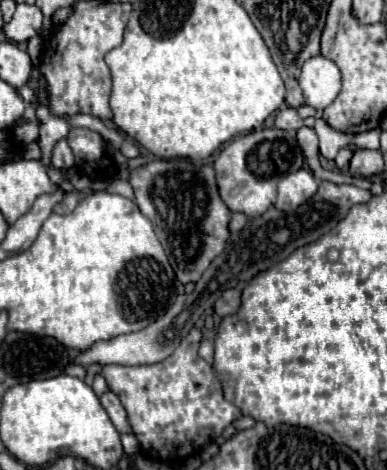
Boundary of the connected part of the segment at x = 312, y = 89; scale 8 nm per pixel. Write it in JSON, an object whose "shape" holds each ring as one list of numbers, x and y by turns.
{"shape":[[314,56,304,62,298,84,304,92,306,106,324,110,340,94,340,70,330,58]]}

